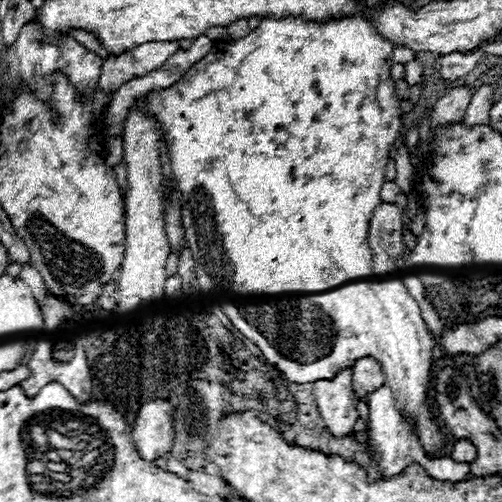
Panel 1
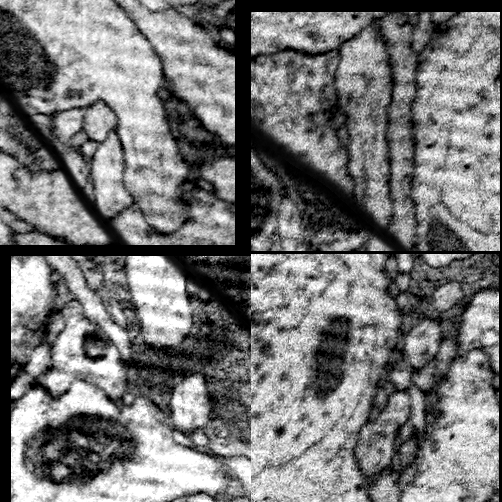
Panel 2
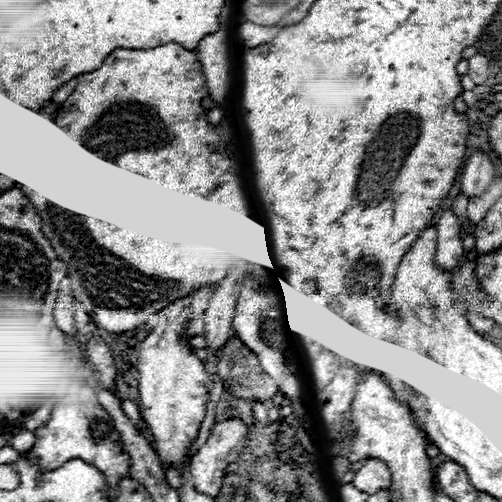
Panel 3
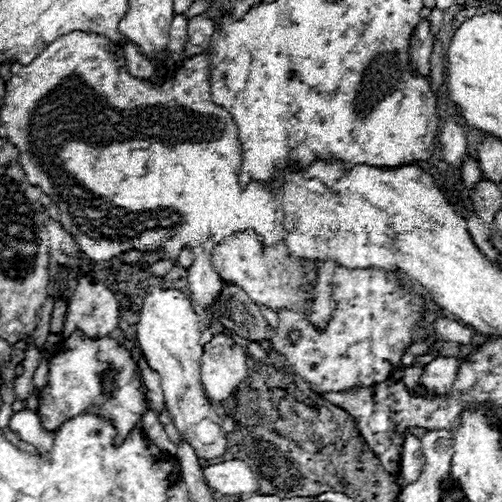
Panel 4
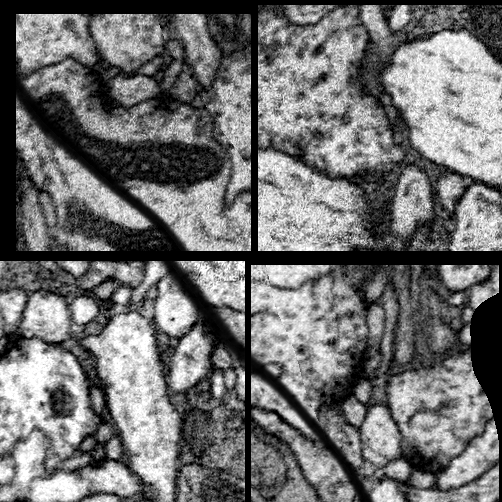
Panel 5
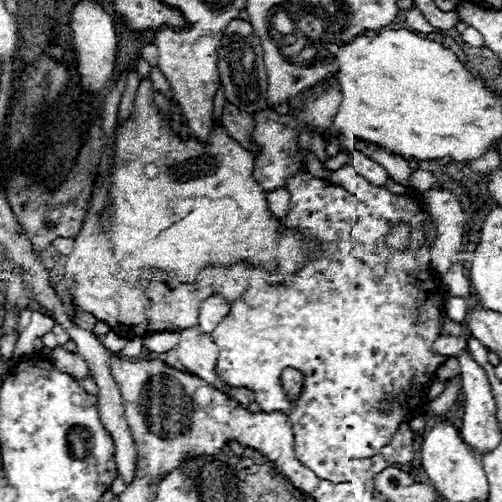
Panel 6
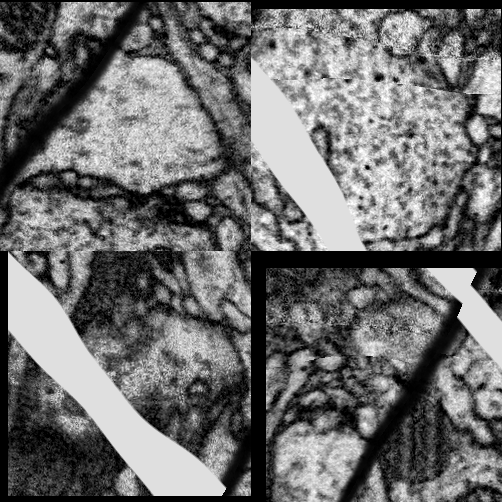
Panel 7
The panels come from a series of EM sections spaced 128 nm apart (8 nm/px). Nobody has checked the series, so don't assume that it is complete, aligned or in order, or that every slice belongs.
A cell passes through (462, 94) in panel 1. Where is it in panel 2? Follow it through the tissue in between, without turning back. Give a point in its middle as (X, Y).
(422, 344)

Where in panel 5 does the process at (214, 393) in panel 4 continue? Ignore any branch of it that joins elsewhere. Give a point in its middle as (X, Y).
(190, 365)

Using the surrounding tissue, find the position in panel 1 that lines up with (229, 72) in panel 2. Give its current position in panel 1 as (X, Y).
(501, 343)

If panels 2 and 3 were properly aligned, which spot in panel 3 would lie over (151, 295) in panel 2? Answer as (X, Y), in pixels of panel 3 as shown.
(161, 379)

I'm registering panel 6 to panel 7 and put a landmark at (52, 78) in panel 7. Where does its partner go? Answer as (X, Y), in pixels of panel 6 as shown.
(258, 52)

